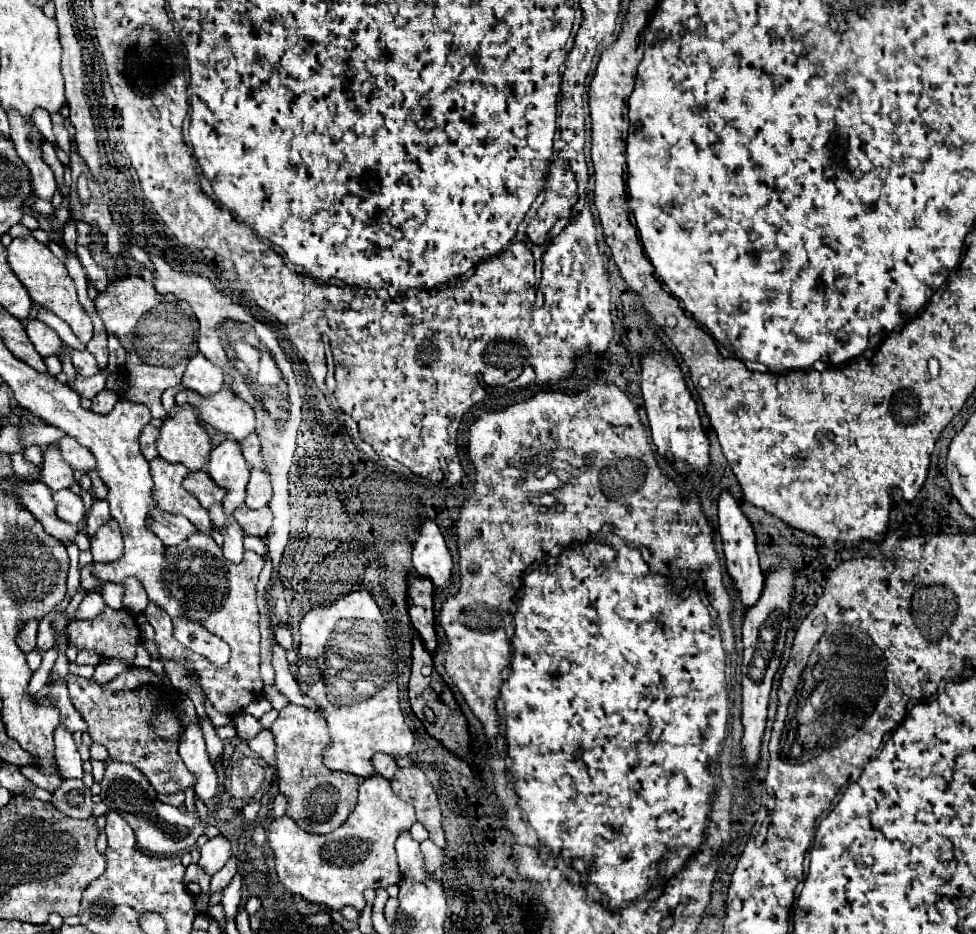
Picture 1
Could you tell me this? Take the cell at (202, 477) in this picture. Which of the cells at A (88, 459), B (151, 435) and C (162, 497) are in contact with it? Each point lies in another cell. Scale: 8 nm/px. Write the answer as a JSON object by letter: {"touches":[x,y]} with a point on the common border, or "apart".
{"A":"apart","B":"apart","C":{"touches":[191,493]}}

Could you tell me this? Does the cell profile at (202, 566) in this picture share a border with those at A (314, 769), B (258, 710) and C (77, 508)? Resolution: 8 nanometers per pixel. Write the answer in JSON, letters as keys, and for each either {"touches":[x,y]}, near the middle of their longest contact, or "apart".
{"A":"apart","B":{"touches":[253,700]},"C":"apart"}

